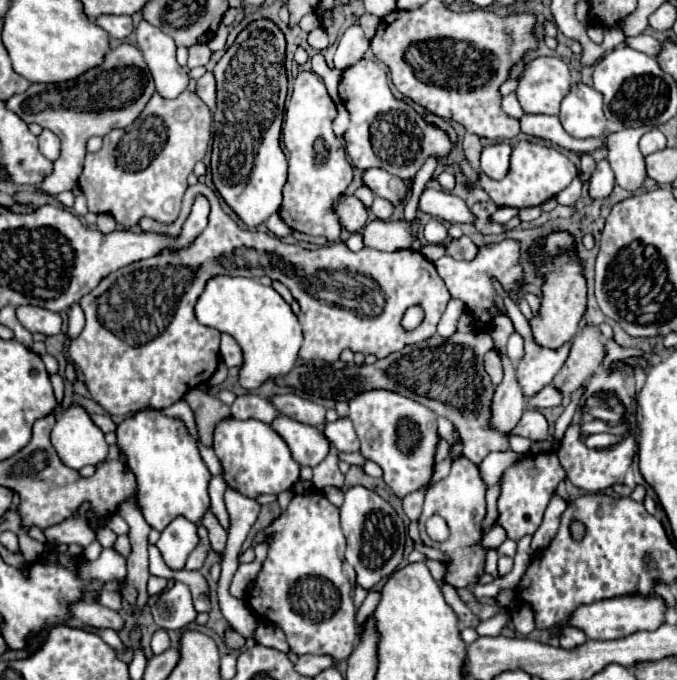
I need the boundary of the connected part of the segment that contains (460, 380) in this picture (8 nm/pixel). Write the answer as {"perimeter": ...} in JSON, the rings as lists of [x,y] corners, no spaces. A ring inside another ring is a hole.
{"perimeter":[[[471,323],[459,325],[459,329],[449,337],[443,339],[439,335],[403,347],[397,353],[391,353],[383,359],[377,359],[373,365],[347,365],[347,367],[333,367],[333,365],[313,365],[303,363],[293,367],[287,375],[277,377],[275,385],[279,387],[295,387],[309,397],[323,397],[333,401],[349,401],[355,395],[371,389],[387,389],[395,391],[403,397],[415,399],[417,403],[429,407],[439,417],[447,417],[457,429],[465,443],[463,455],[471,459],[475,465],[493,453],[493,451],[509,451],[509,437],[499,435],[491,427],[491,399],[495,385],[491,377],[485,373],[483,357],[493,349],[493,339],[489,333],[479,333]]]}

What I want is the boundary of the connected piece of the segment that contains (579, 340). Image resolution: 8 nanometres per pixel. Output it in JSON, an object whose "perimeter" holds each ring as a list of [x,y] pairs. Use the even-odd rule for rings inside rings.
{"perimeter":[[[587,325],[581,329],[581,333],[577,333],[573,339],[571,339],[571,351],[569,351],[569,357],[563,365],[563,369],[557,373],[553,385],[563,393],[563,395],[571,395],[577,387],[581,387],[603,363],[605,359],[605,343],[603,339],[599,337],[599,329],[595,325]]]}

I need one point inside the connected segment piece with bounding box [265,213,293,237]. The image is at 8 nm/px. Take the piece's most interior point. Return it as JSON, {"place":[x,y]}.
{"place":[275,224]}

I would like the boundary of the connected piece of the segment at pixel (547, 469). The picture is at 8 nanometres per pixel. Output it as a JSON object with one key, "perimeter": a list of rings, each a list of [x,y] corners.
{"perimeter":[[[555,451],[545,453],[529,453],[527,457],[513,463],[501,477],[501,495],[497,499],[499,517],[495,519],[501,525],[509,539],[519,541],[523,535],[533,535],[543,521],[543,513],[551,501],[553,491],[565,479],[565,471],[559,465]]]}

